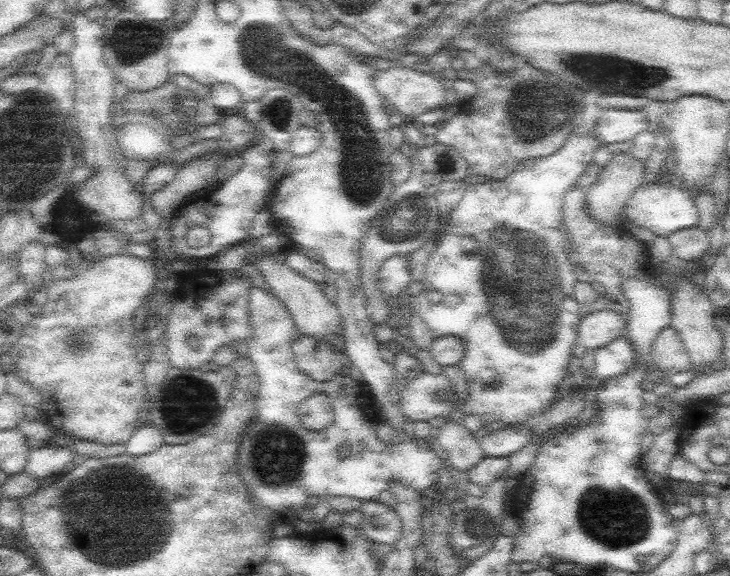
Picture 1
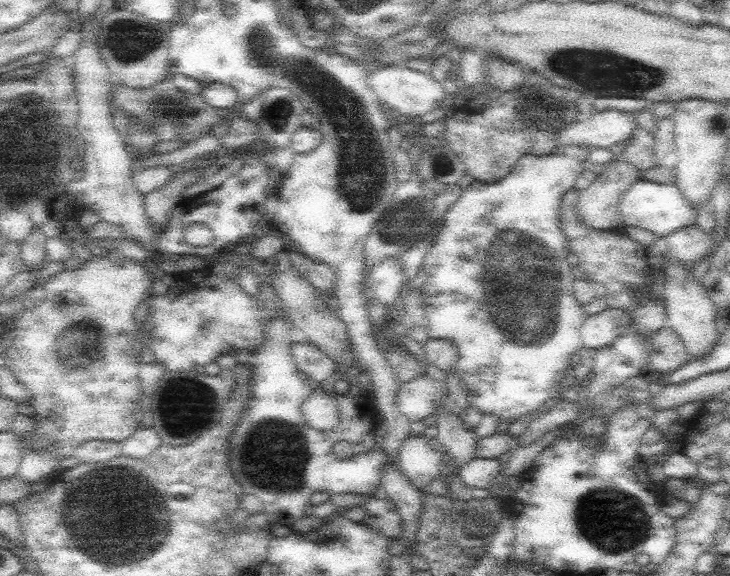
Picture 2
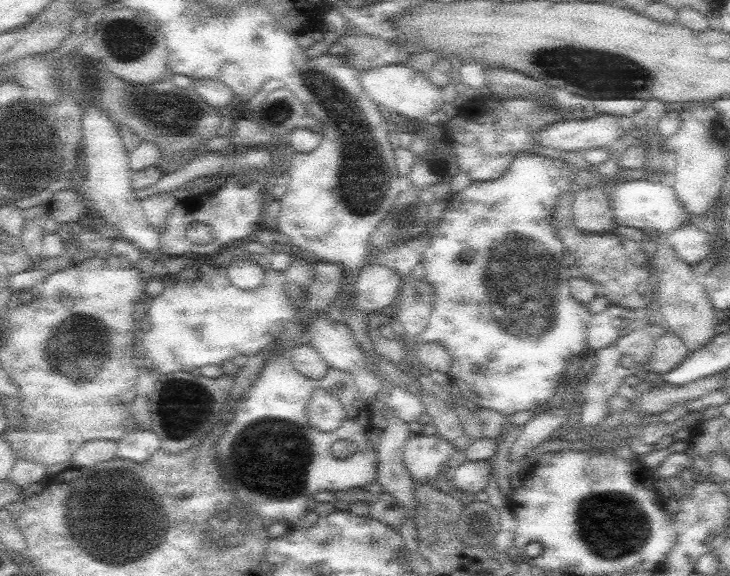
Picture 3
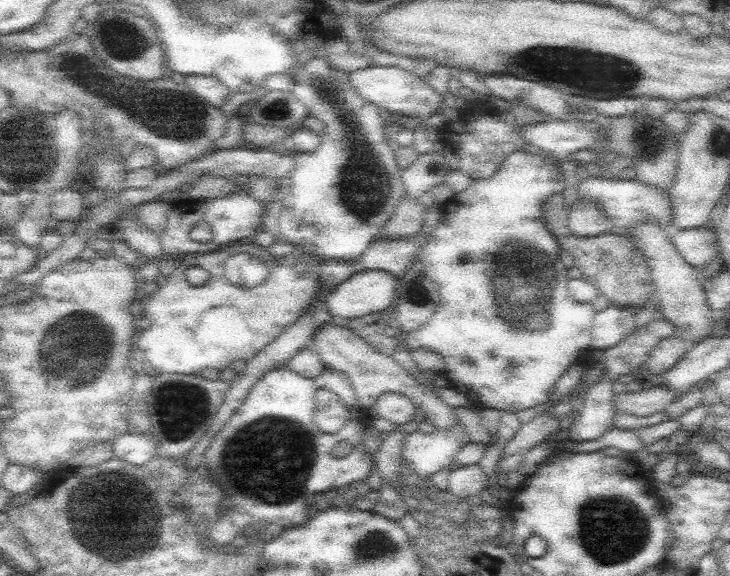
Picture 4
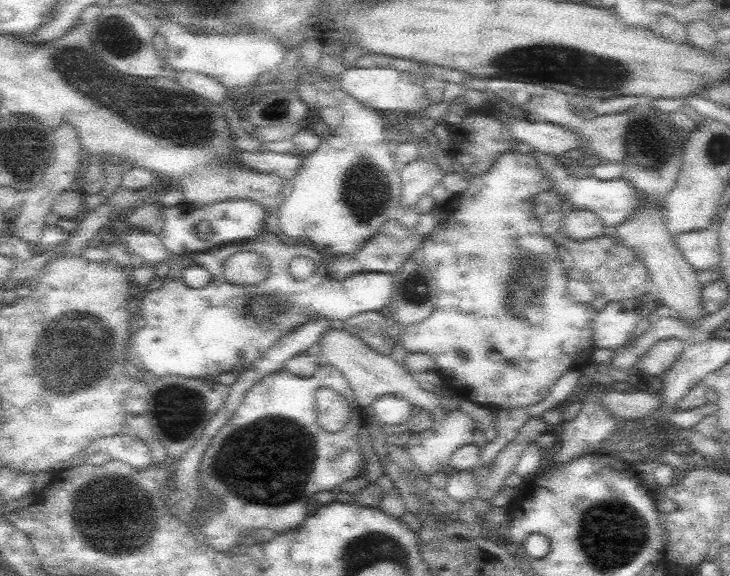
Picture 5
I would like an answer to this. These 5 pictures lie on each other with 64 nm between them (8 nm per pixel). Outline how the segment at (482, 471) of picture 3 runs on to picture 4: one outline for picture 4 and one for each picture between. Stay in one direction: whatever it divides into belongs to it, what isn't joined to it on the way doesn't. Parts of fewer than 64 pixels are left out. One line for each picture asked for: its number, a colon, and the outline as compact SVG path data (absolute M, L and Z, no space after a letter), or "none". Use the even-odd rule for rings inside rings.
4: M479 464L467 466L467 468L457 468L449 474L447 482L447 492L455 494L461 502L467 496L479 496L481 490L487 486L487 474L481 470Z

